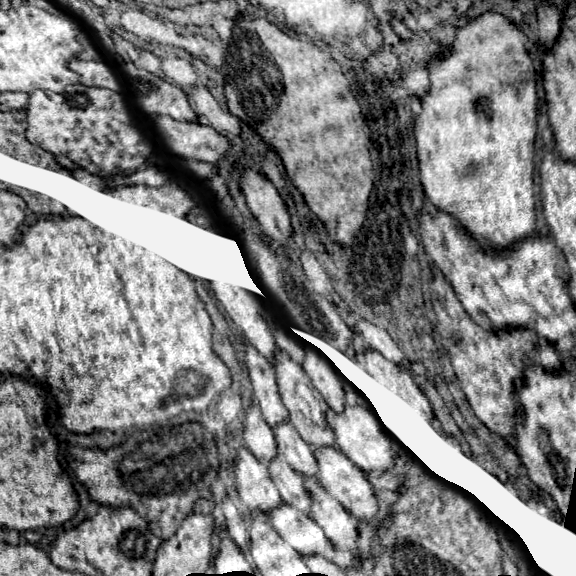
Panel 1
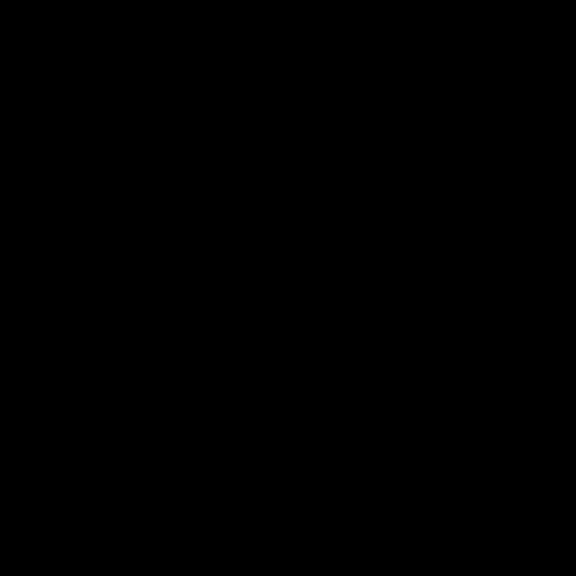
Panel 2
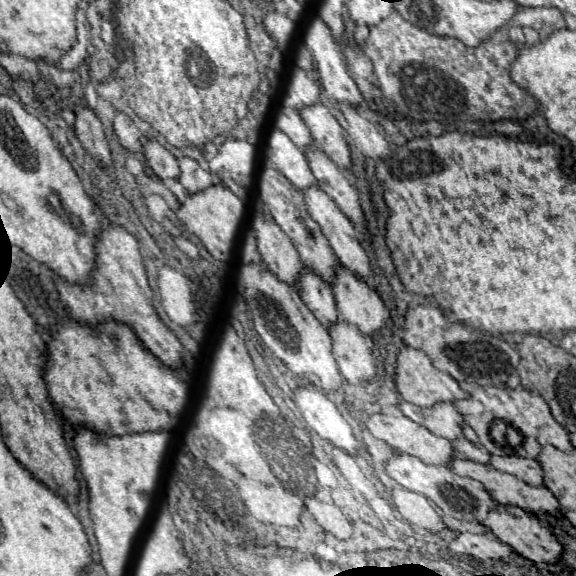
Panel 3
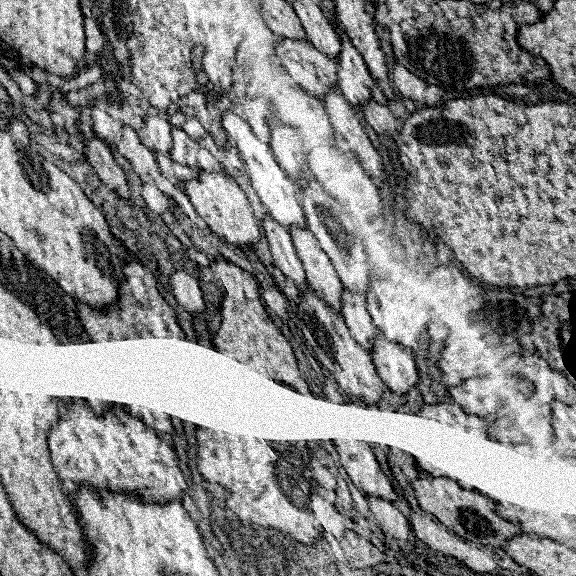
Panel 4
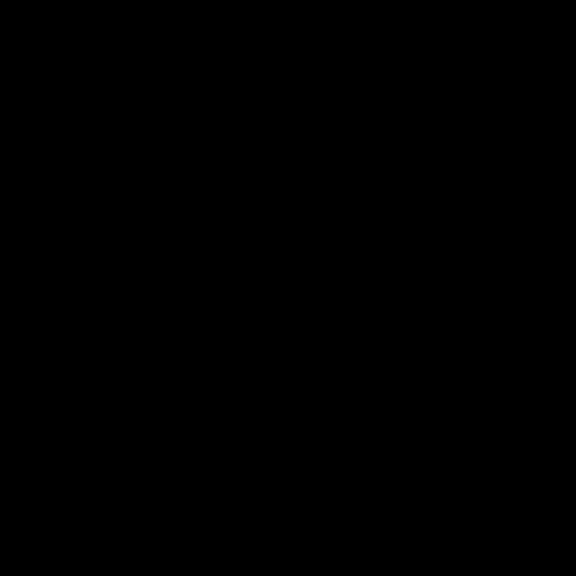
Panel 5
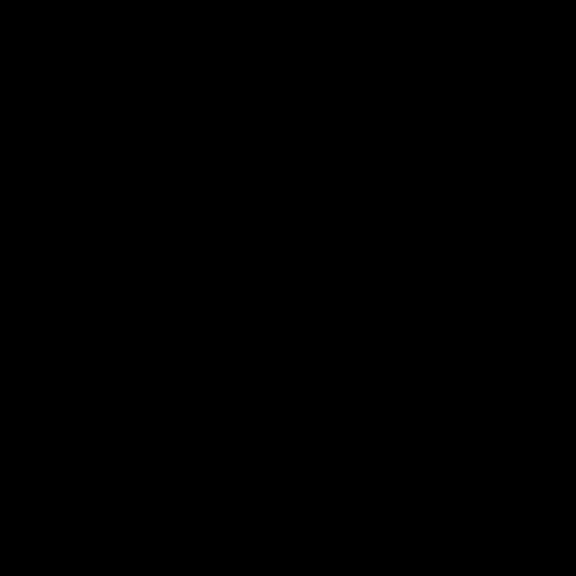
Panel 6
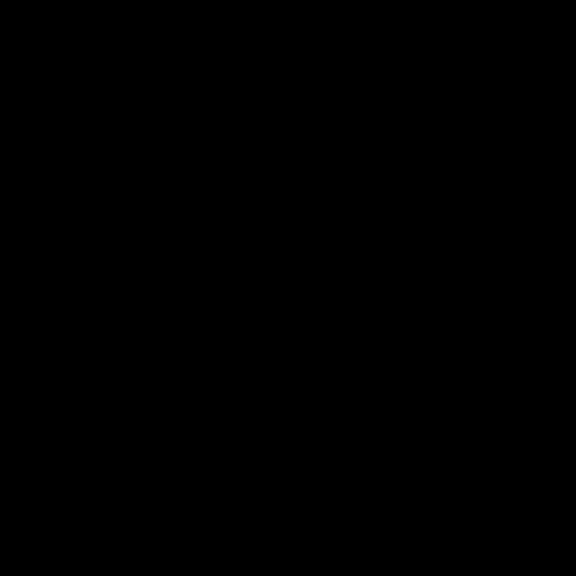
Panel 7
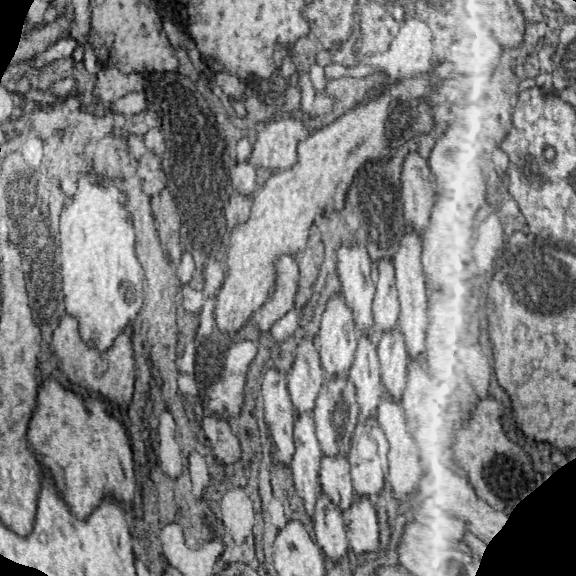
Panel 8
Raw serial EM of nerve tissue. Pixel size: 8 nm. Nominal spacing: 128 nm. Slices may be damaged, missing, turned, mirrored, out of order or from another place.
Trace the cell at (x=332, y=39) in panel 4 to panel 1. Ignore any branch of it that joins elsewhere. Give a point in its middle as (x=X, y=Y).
(x=282, y=565)

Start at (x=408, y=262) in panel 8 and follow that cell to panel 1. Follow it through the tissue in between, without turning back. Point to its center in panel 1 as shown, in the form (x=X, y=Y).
(x=308, y=539)

